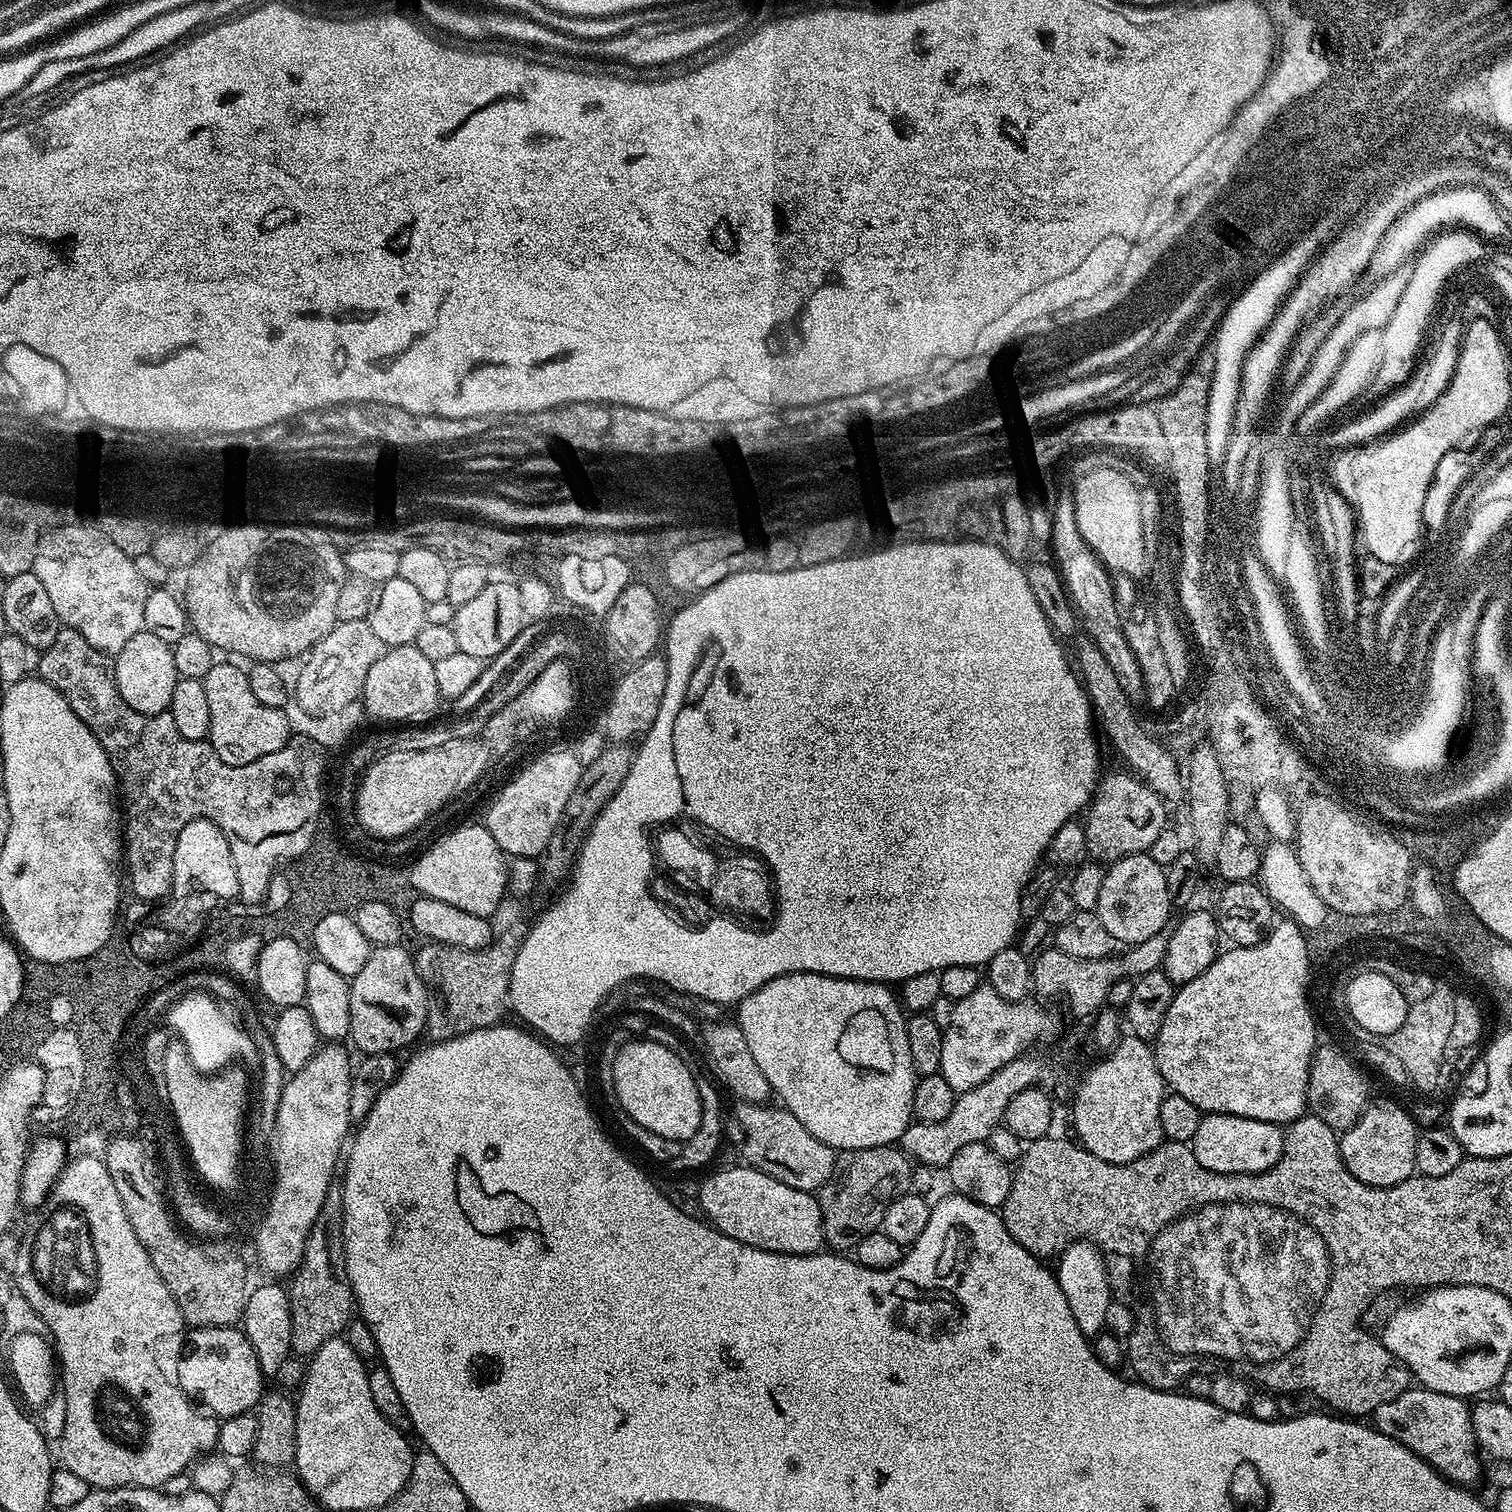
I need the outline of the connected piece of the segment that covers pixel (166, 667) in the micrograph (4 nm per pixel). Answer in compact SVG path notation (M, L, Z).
M146 631L134 634L134 638L130 638L130 642L126 642L126 646L115 653L114 667L118 694L122 694L122 702L126 702L126 706L147 716L168 711L178 679L171 644L162 642L162 638Z

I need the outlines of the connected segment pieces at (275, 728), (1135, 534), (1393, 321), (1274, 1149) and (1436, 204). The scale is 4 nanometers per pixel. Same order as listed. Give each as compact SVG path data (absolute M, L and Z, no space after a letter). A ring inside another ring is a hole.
M213 663L210 674L203 679L206 699L210 705L210 730L207 741L230 766L254 762L265 754L281 750L290 737L288 718L284 708L262 706L250 690L248 673L236 664Z
M1095 469L1075 481L1074 495L1076 498L1076 513L1078 514L1078 530L1082 530L1082 538L1095 551L1097 558L1104 563L1104 567L1113 573L1140 578L1145 575L1147 563L1147 549L1144 542L1140 489L1137 488L1126 473L1116 469Z
M1448 231L1437 235L1415 257L1411 265L1411 279L1406 282L1406 291L1402 294L1394 314L1382 329L1384 337L1384 353L1377 366L1376 376L1368 386L1367 395L1375 398L1383 397L1385 394L1405 384L1409 376L1413 375L1421 355L1420 347L1424 344L1424 331L1432 320L1432 315L1437 315L1438 310L1434 306L1436 300L1436 288L1440 288L1440 280L1456 268L1456 264L1464 264L1464 260L1472 260L1472 256L1479 255L1480 244L1467 236L1451 236ZM1416 264L1416 265L1415 265ZM1420 352L1420 353L1419 353ZM1416 355L1417 358L1416 358Z
M1209 1112L1201 1115L1198 1134L1194 1134L1190 1147L1194 1158L1198 1158L1206 1170L1218 1174L1254 1174L1270 1170L1276 1165L1284 1149L1284 1134L1285 1129L1279 1124Z
M1457 186L1454 188L1443 188L1441 192L1435 192L1426 198L1422 198L1422 202L1418 202L1412 206L1410 210L1406 210L1400 215L1400 217L1392 223L1390 230L1386 230L1386 234L1382 234L1382 242L1378 242L1378 250L1374 250L1374 254L1370 256L1370 266L1366 266L1363 276L1361 276L1358 281L1359 287L1362 286L1364 290L1370 290L1374 286L1378 286L1378 282L1382 282L1387 276L1394 274L1394 270L1405 267L1433 237L1443 233L1445 230L1455 228L1457 221L1463 221L1467 224L1476 224L1477 228L1482 228L1486 232L1504 232L1508 223L1502 222L1500 216L1496 215L1497 208L1490 208L1493 195L1486 192L1483 187L1474 187L1475 186Z

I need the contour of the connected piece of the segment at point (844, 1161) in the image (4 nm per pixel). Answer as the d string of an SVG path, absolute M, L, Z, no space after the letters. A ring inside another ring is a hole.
M891 1144L841 1151L836 1157L832 1177L818 1193L825 1245L832 1250L852 1250L862 1238L877 1231L883 1225L890 1202L913 1187L912 1168L913 1161L899 1147Z

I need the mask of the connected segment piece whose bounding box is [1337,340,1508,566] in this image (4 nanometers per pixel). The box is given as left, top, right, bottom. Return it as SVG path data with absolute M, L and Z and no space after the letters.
M1462 340L1456 368L1444 393L1427 411L1422 411L1399 430L1379 442L1343 449L1344 460L1337 463L1337 481L1358 521L1358 536L1368 549L1367 555L1382 558L1397 566L1411 561L1415 554L1418 502L1422 499L1428 477L1432 476L1434 458L1448 452L1452 443L1483 436L1493 427L1492 416L1503 417L1506 403L1506 365L1496 340Z

